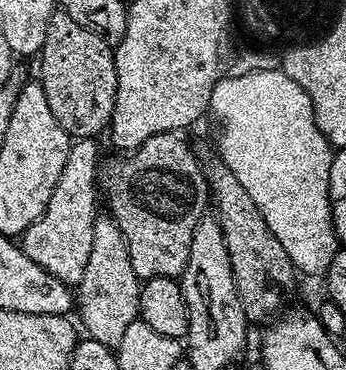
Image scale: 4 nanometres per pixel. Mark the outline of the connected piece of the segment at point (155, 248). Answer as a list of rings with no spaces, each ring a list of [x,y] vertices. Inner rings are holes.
[[[171,132],[168,134],[157,134],[156,136],[152,136],[148,140],[144,140],[144,144],[140,147],[138,147],[137,150],[133,151],[129,155],[130,158],[127,160],[126,163],[123,164],[122,167],[118,170],[118,175],[114,178],[114,183],[110,186],[110,214],[109,217],[112,219],[115,226],[118,227],[118,231],[122,233],[123,237],[126,238],[126,247],[128,248],[128,256],[130,257],[130,260],[132,262],[132,268],[134,269],[134,272],[138,279],[145,280],[148,278],[178,278],[181,276],[181,274],[184,272],[184,268],[188,264],[188,251],[192,249],[192,232],[196,232],[196,224],[198,223],[199,217],[200,217],[200,209],[198,210],[198,186],[200,190],[200,183],[203,181],[202,171],[200,169],[200,163],[196,157],[195,151],[192,149],[190,151],[190,146],[188,143],[185,142],[184,139],[182,139],[183,135],[178,132]]]

